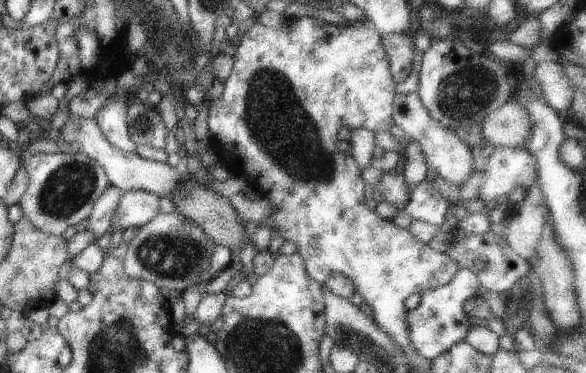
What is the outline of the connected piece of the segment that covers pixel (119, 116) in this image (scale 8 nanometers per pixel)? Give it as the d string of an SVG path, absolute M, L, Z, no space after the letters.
M115 101L105 108L101 108L97 114L98 120L96 122L110 144L121 151L132 153L137 144L130 139L130 134L128 134L126 123L127 105L128 103Z

